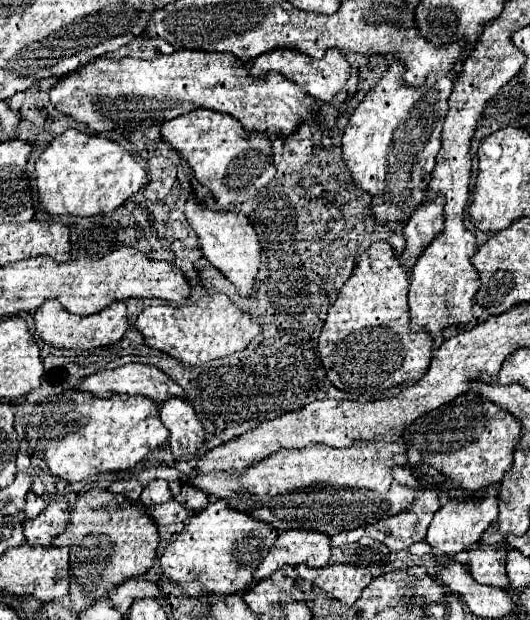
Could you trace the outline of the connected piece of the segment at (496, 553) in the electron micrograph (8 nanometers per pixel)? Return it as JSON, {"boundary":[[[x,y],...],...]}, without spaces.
{"boundary":[[[477,544],[467,552],[469,558],[469,572],[471,576],[489,586],[507,588],[507,572],[505,572],[505,546],[489,546],[489,544]]]}

